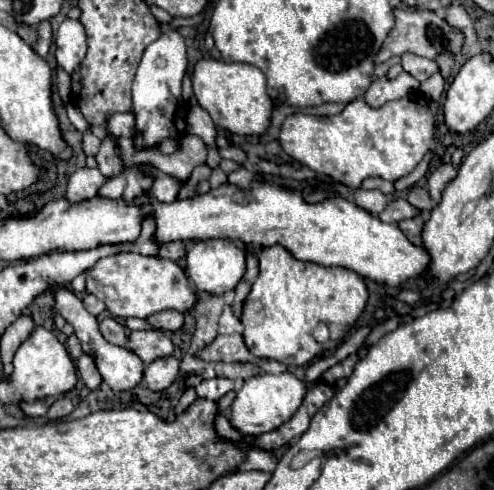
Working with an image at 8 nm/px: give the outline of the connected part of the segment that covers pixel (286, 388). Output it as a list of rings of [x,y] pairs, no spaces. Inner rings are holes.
[[[293,372],[283,374],[257,374],[249,378],[243,388],[239,390],[233,406],[231,406],[231,426],[237,428],[243,434],[261,436],[265,432],[271,432],[285,424],[303,402],[303,396],[307,394],[307,384],[303,378],[299,378]]]

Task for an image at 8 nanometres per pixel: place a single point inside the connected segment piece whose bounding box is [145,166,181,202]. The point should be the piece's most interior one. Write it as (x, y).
(165, 189)

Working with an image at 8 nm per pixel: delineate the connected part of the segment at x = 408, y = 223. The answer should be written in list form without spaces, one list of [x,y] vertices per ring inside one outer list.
[[[415,216],[415,218],[409,218],[409,220],[401,220],[399,222],[399,228],[403,230],[403,234],[415,244],[415,246],[421,246],[423,240],[421,240],[421,232],[423,232],[423,218],[421,216]]]

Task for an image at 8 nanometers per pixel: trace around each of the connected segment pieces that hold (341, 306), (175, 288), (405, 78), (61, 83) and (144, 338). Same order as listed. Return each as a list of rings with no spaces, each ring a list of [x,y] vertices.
[[[279,244],[261,248],[257,252],[259,252],[259,278],[251,286],[251,292],[245,300],[241,314],[241,322],[245,326],[243,338],[247,348],[259,358],[277,360],[287,366],[307,366],[313,358],[321,356],[323,352],[335,350],[365,310],[369,298],[365,280],[357,272],[351,272],[347,268],[325,268],[315,262],[301,262]]]
[[[133,252],[101,258],[93,268],[89,268],[87,292],[97,296],[117,318],[149,318],[151,314],[163,310],[177,310],[181,314],[187,314],[197,304],[197,294],[189,286],[187,274],[177,262]]]
[[[401,72],[395,78],[377,78],[369,86],[369,90],[365,92],[365,102],[369,106],[377,108],[377,106],[383,106],[389,100],[403,98],[411,90],[417,90],[417,88],[419,88],[419,82],[409,72]]]
[[[57,68],[57,90],[59,90],[61,100],[67,104],[69,94],[71,94],[71,76],[63,68]]]
[[[143,330],[131,332],[127,348],[133,350],[145,364],[151,364],[157,358],[173,354],[173,342],[161,330]]]

